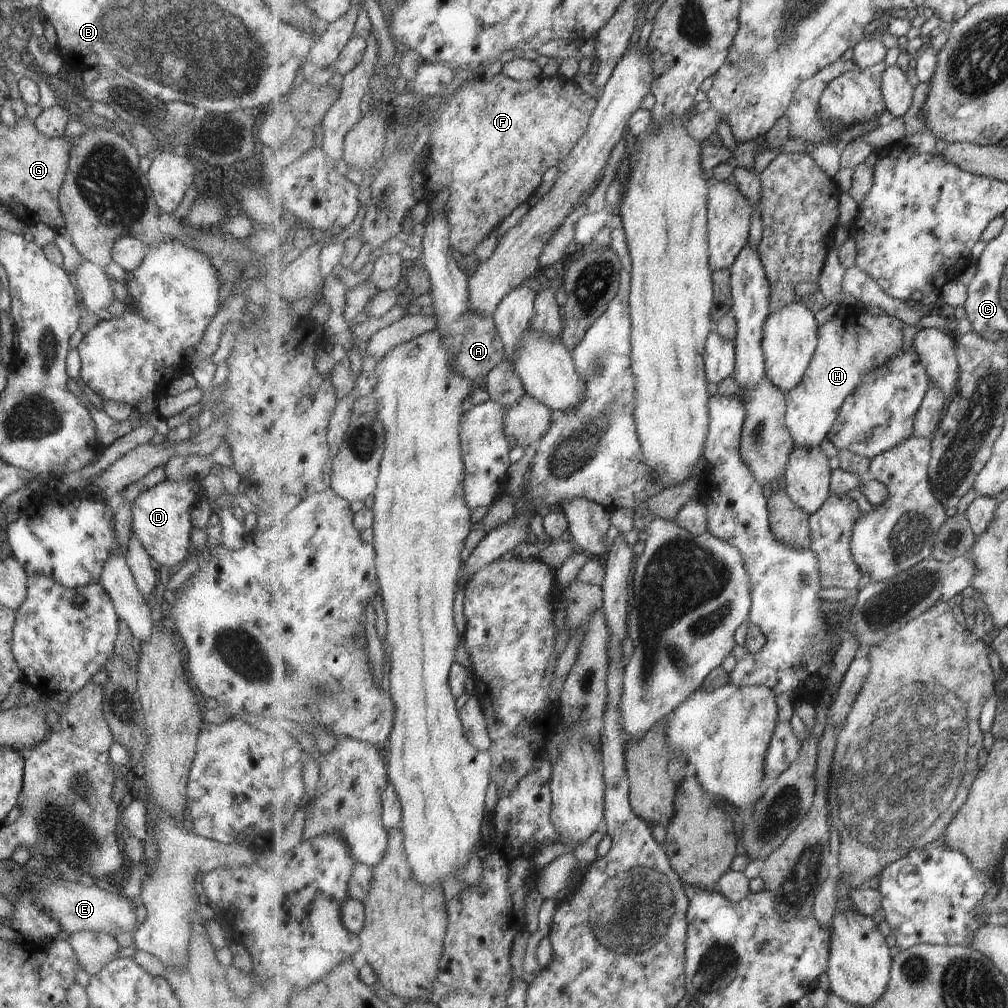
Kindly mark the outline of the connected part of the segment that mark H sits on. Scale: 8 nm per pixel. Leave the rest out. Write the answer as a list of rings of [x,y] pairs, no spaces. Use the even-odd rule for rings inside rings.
[[[858,303],[855,306],[854,308],[849,307],[849,305],[842,305],[840,311],[831,320],[819,326],[818,348],[811,359],[805,380],[797,388],[786,393],[786,425],[799,446],[809,448],[821,446],[822,442],[829,437],[835,421],[838,420],[838,414],[843,403],[850,397],[850,394],[859,388],[864,376],[885,366],[901,351],[901,344],[905,346],[906,324],[900,318],[887,313],[874,315],[865,309],[863,304]]]

